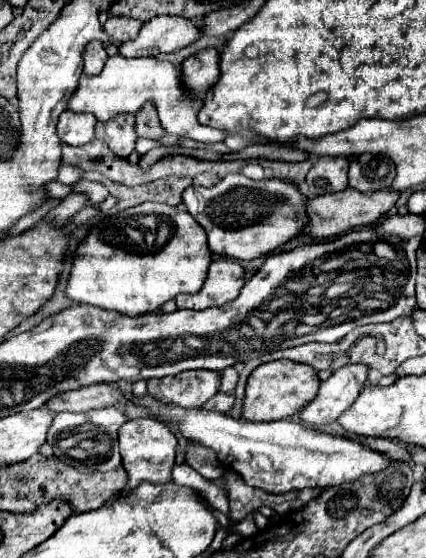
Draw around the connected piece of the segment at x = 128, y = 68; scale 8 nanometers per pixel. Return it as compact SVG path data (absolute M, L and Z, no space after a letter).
M121 55L109 57L99 75L85 75L85 73L81 75L79 87L71 95L67 109L75 113L91 113L99 123L107 123L123 113L137 115L145 103L153 103L153 107L159 113L159 121L169 135L189 137L199 143L219 143L227 137L225 131L201 125L197 121L197 113L201 111L205 99L191 97L191 91L183 83L181 67L169 61L159 61L155 57L137 57L137 59L125 59Z

